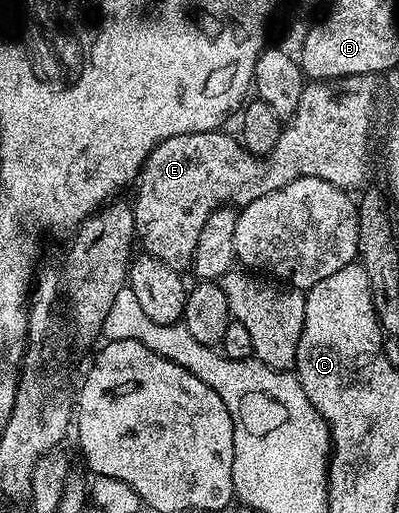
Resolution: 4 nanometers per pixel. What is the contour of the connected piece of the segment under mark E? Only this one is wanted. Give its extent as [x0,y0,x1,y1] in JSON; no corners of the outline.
[131,77,377,272]

